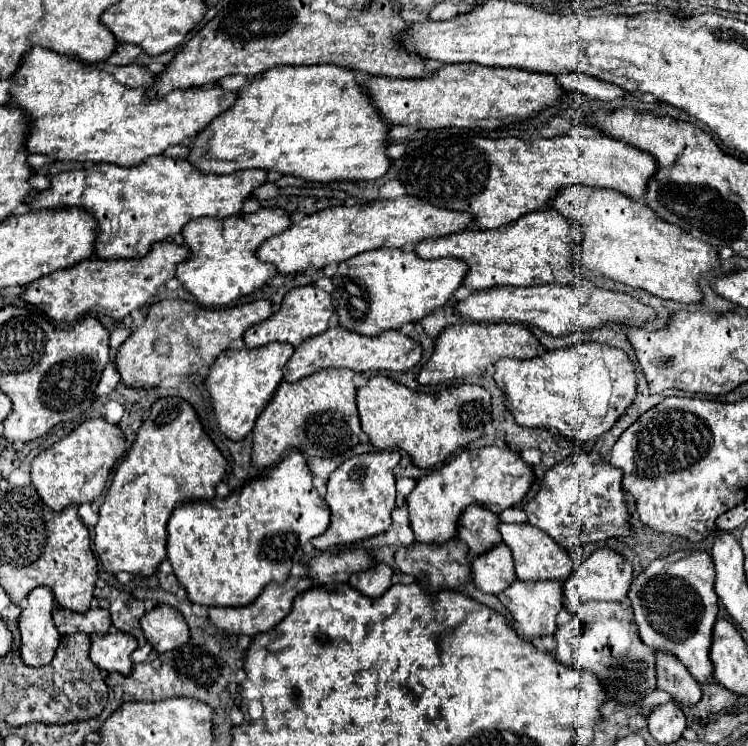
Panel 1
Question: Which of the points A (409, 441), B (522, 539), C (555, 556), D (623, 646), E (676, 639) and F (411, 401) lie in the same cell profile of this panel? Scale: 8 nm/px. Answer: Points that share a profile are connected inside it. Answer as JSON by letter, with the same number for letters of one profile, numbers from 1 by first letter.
{"A":1,"B":2,"C":2,"D":3,"E":4,"F":1}

